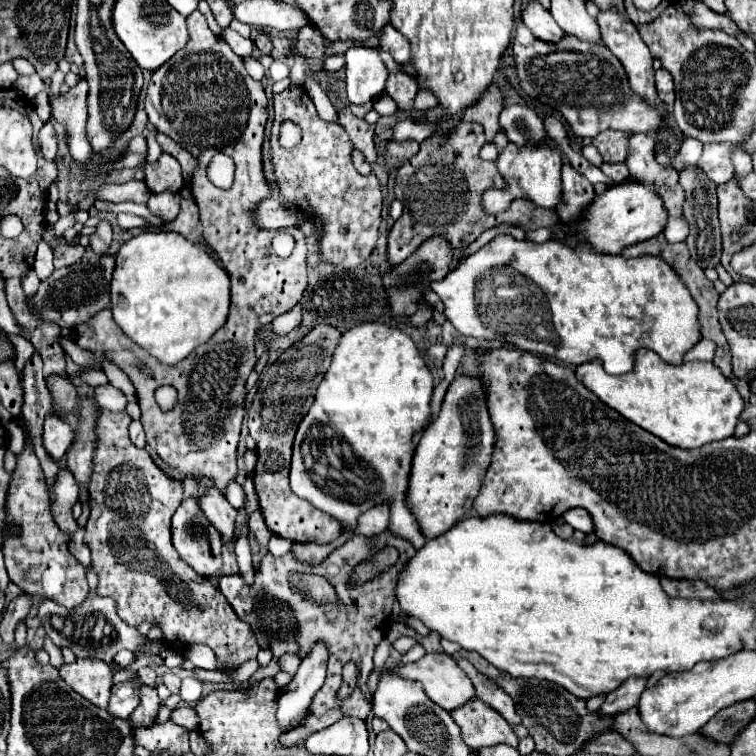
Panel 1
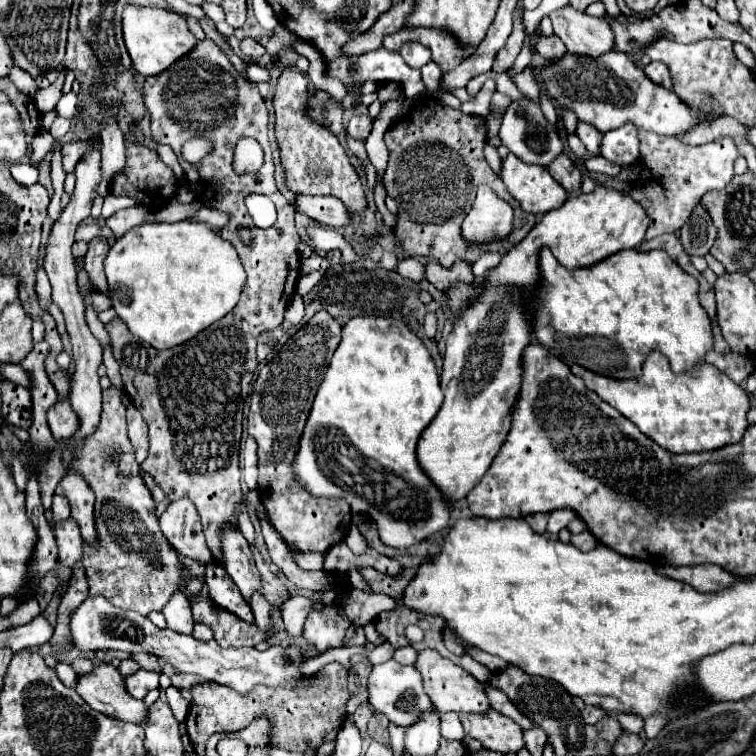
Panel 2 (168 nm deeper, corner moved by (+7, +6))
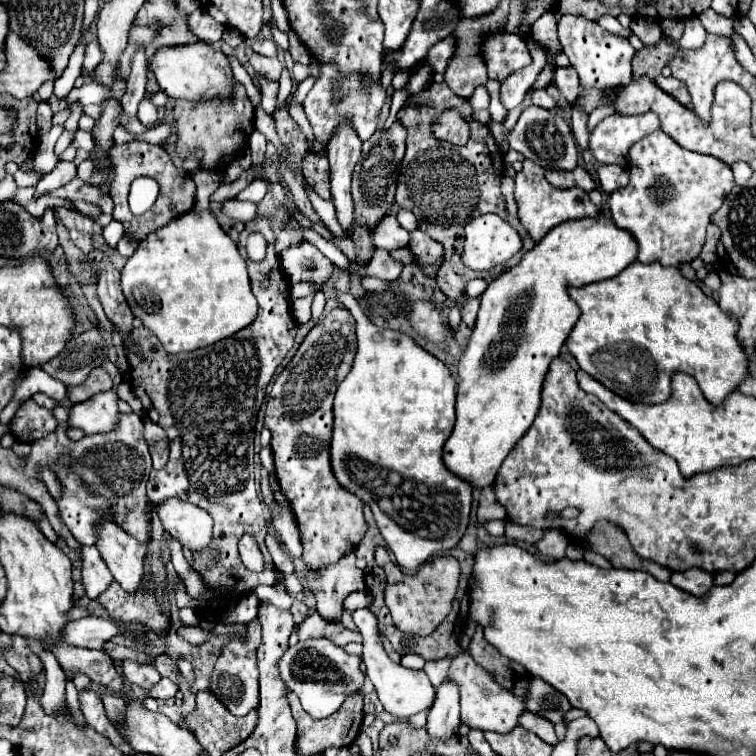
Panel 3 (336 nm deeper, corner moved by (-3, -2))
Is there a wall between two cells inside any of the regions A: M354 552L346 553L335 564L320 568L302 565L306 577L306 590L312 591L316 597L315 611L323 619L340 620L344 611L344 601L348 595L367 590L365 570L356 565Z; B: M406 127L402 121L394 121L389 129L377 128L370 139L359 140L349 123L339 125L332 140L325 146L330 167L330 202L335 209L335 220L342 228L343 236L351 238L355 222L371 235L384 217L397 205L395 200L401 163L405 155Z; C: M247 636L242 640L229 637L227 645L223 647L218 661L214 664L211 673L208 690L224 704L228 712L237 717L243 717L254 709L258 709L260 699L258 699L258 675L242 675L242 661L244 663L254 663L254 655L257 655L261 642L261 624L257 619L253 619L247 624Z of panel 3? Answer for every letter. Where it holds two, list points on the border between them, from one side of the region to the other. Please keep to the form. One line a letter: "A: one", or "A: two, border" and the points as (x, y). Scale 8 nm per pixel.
A: one
B: two, border (363, 142), (360, 145), (359, 159), (350, 178), (350, 201), (355, 221)
C: one

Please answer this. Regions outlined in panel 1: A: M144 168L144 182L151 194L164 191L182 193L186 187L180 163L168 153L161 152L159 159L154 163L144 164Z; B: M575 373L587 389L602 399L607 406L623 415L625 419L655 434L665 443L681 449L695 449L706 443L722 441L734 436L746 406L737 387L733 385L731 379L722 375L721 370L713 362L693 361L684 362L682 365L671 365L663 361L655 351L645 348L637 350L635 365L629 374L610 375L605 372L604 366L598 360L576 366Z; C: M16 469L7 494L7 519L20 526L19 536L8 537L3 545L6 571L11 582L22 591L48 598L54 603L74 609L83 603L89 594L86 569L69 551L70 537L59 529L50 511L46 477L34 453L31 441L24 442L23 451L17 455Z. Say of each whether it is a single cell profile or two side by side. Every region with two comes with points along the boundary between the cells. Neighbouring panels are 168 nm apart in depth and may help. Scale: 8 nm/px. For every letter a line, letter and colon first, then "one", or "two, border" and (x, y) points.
A: one
B: one
C: one

